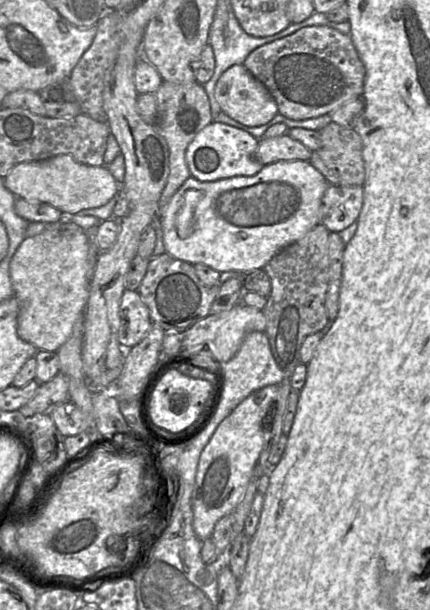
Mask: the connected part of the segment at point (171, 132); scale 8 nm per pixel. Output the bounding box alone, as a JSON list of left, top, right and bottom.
[154,81,213,221]

